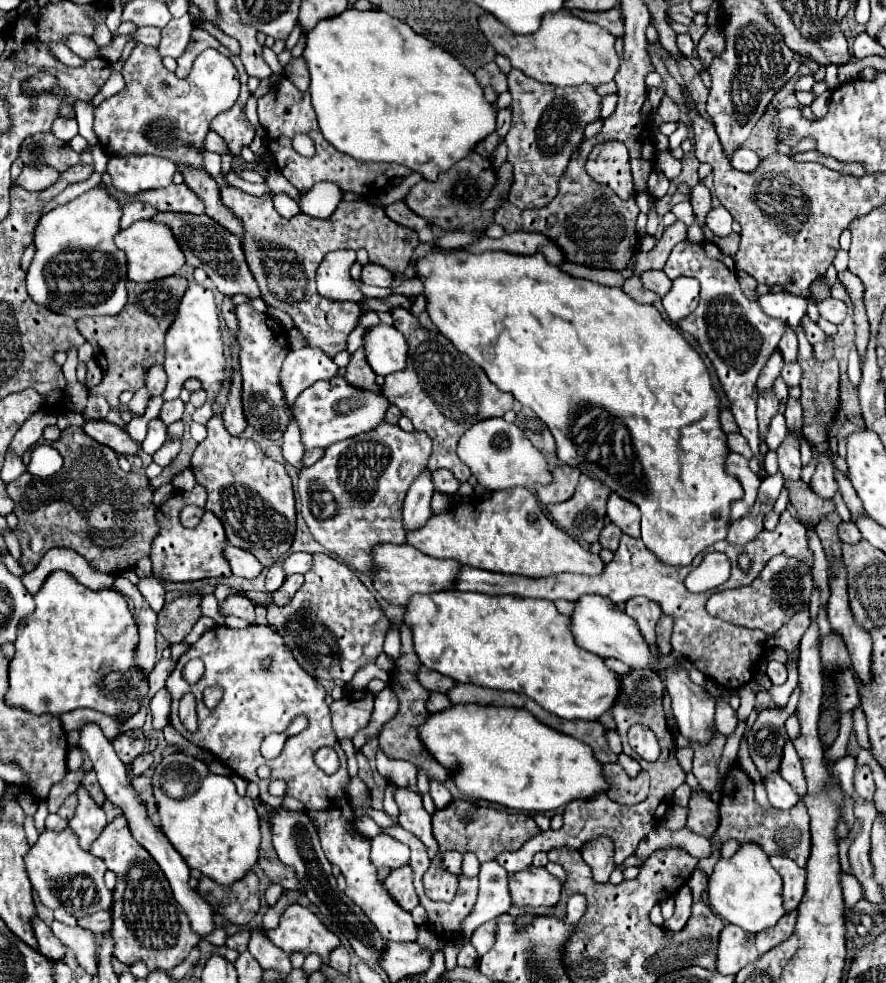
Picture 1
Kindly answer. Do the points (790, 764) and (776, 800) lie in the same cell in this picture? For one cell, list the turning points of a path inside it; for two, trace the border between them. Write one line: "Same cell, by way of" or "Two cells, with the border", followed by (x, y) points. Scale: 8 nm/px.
Two cells, with the border (778, 771), (779, 775), (795, 790), (795, 793), (802, 798)

